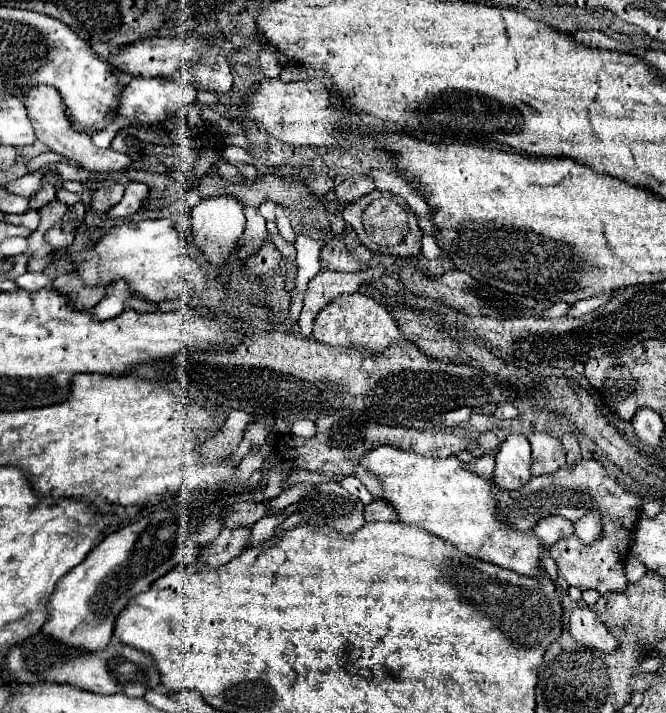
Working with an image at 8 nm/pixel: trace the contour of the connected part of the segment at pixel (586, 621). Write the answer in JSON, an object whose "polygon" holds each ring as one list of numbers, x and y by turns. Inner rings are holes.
{"polygon":[[588,606,576,607,568,619,570,635,588,647,596,647,604,653,614,653,620,639,608,632,598,616]]}

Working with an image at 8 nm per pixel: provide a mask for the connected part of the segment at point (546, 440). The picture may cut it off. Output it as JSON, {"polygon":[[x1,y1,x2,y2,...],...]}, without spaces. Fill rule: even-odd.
{"polygon":[[530,433,528,441,532,445,532,473,534,475,546,475,556,471,566,463,564,447,558,437,552,437,548,433]]}

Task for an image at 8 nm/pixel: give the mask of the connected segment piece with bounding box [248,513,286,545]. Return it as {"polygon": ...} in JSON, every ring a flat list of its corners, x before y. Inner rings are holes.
{"polygon":[[278,513,278,515,268,515,268,517,260,519,260,521,256,521,256,523,252,525,252,539,250,539,248,545,258,545,258,543,262,543,264,539,274,537,276,527,278,527,284,519,286,519,286,517,284,517,282,513]]}

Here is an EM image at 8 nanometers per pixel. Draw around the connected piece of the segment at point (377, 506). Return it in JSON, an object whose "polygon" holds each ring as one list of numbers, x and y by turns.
{"polygon":[[374,499,370,505,364,507,366,521,398,521,398,513,390,507,386,499]]}

